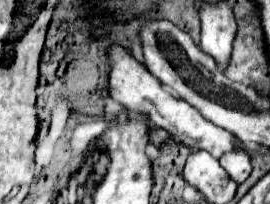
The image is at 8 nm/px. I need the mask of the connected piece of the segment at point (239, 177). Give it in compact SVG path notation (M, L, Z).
M227 152L219 158L219 162L237 184L247 180L247 176L251 174L251 160L247 152Z

